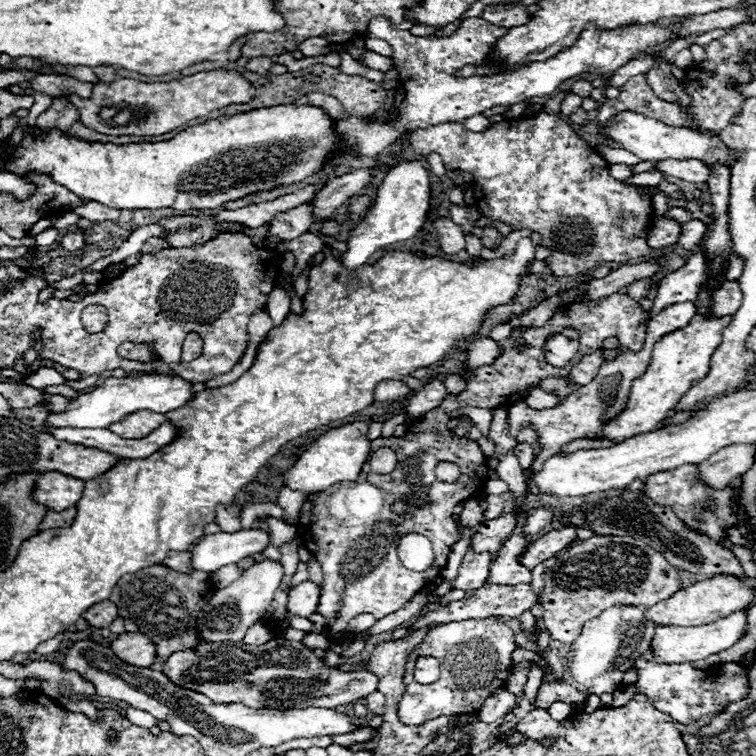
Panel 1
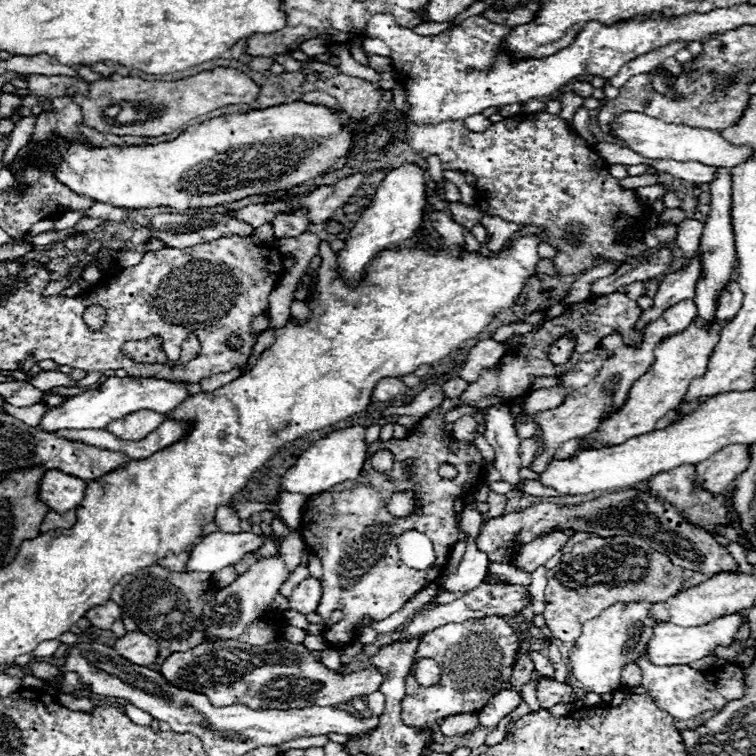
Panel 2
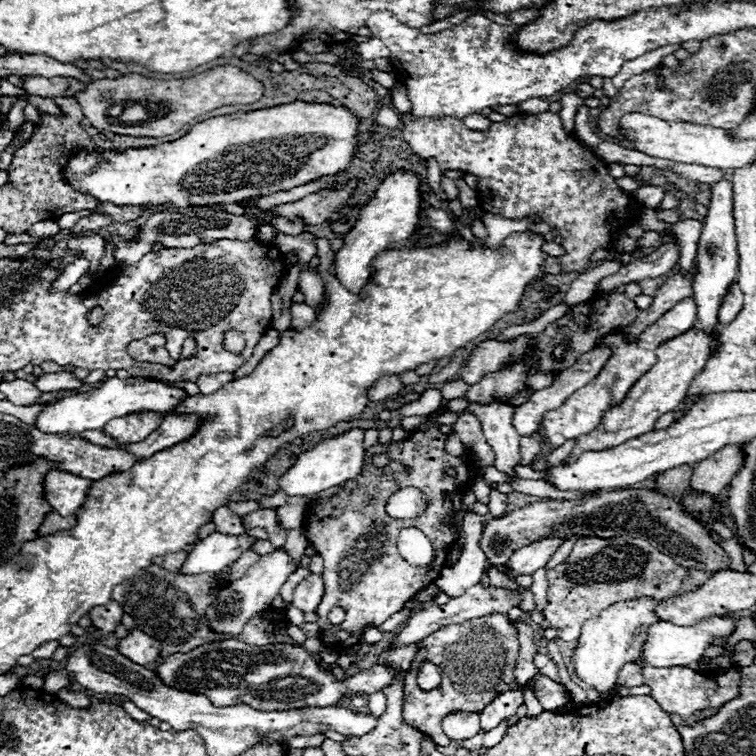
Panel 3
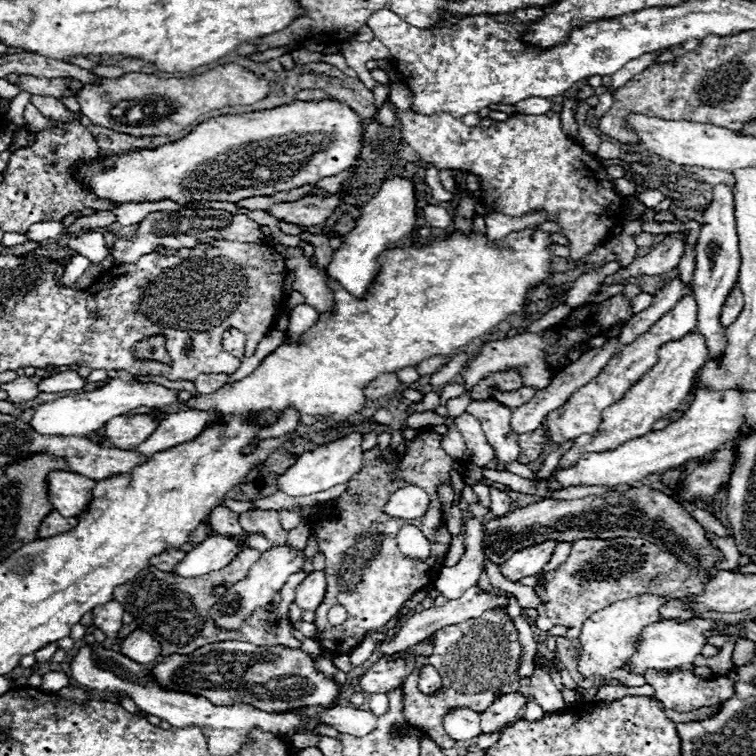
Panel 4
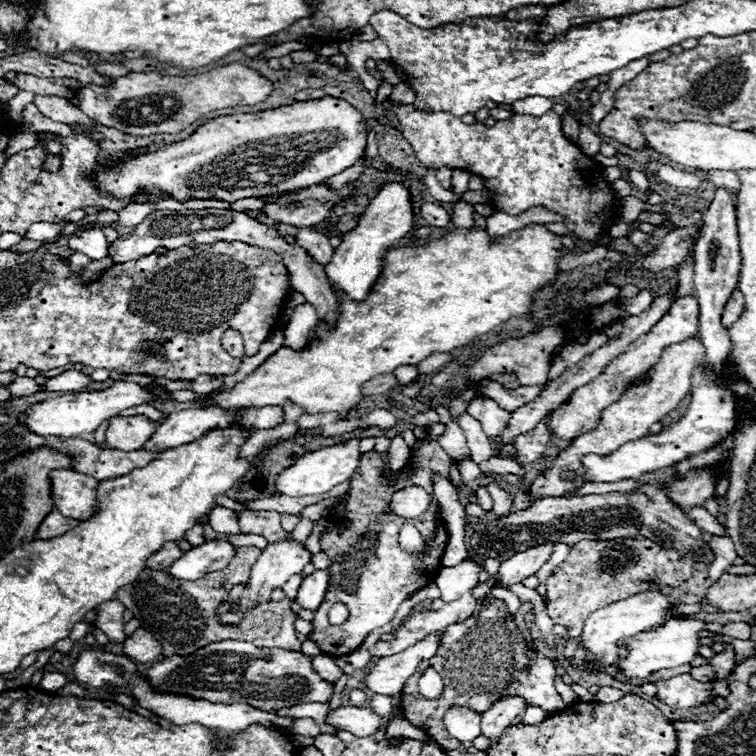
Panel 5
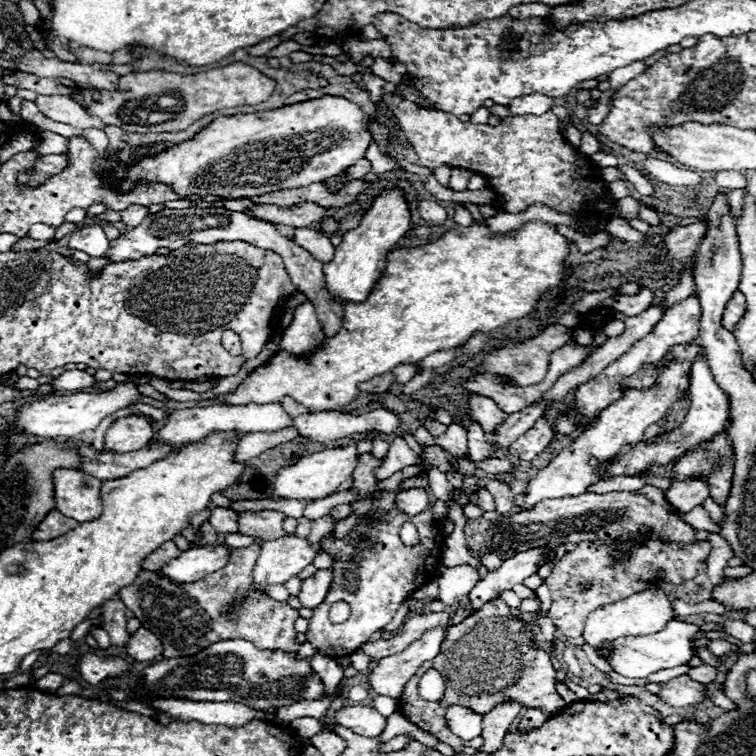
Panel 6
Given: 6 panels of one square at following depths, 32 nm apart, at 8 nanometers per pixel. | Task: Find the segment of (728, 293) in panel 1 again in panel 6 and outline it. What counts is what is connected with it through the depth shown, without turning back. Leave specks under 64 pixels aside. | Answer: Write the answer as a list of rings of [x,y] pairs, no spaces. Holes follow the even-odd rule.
[[[738,290],[732,294],[732,298],[728,300],[726,308],[724,308],[724,316],[722,316],[722,324],[724,328],[732,330],[740,318],[744,316],[744,310],[746,310],[746,300],[744,300],[744,294],[740,294]]]

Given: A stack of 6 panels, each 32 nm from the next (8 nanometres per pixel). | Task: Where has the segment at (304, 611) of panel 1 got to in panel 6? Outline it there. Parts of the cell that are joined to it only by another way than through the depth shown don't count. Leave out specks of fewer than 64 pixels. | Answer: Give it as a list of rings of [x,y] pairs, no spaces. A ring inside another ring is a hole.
[[[332,570],[328,572],[316,572],[314,576],[302,580],[302,588],[298,592],[298,600],[304,608],[314,610],[316,606],[322,604],[330,590],[330,580],[332,580]]]

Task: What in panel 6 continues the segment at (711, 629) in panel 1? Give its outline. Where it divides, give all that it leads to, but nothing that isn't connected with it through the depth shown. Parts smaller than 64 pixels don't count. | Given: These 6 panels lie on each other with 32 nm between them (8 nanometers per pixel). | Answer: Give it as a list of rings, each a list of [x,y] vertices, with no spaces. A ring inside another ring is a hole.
[[[670,620],[668,626],[660,632],[616,640],[616,644],[614,644],[616,652],[614,652],[610,664],[612,664],[614,672],[618,672],[626,678],[648,678],[652,672],[682,666],[694,658],[694,652],[696,652],[694,636],[698,634],[698,630],[700,630],[698,624]]]

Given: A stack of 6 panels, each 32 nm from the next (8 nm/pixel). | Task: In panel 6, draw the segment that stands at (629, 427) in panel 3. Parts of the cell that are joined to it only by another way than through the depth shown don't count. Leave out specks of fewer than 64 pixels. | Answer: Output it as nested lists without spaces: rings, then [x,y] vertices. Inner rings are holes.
[[[694,340],[688,344],[672,346],[668,350],[668,354],[664,354],[664,358],[660,360],[660,374],[656,376],[656,384],[652,388],[624,392],[624,396],[620,400],[616,400],[614,404],[610,404],[608,408],[604,408],[600,412],[600,418],[588,430],[584,430],[580,436],[576,436],[572,440],[572,444],[568,448],[564,448],[546,468],[538,470],[538,474],[528,482],[528,488],[524,494],[526,496],[526,500],[524,500],[526,510],[530,510],[534,504],[538,504],[546,498],[562,498],[562,496],[582,494],[586,486],[596,484],[598,476],[592,472],[588,458],[596,456],[600,460],[608,460],[624,444],[640,442],[644,438],[646,428],[650,424],[656,424],[658,420],[662,420],[668,414],[668,410],[688,392],[688,388],[690,388],[688,374],[690,374],[694,360],[700,356],[700,352],[702,352],[702,346],[696,344]]]

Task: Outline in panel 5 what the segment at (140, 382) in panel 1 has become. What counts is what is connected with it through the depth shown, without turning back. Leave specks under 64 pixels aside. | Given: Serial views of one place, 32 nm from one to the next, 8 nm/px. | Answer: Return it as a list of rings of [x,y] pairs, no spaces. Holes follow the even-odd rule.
[[[114,380],[114,384],[106,390],[94,390],[94,392],[76,392],[76,394],[66,394],[60,398],[44,400],[34,404],[30,410],[24,412],[24,424],[40,434],[40,436],[60,436],[60,438],[70,438],[70,436],[82,436],[86,432],[94,432],[104,420],[110,420],[118,416],[126,408],[134,408],[140,404],[152,404],[152,402],[172,402],[172,394],[166,390],[160,390],[152,386],[152,392],[148,392],[144,386],[136,382],[122,382]]]

